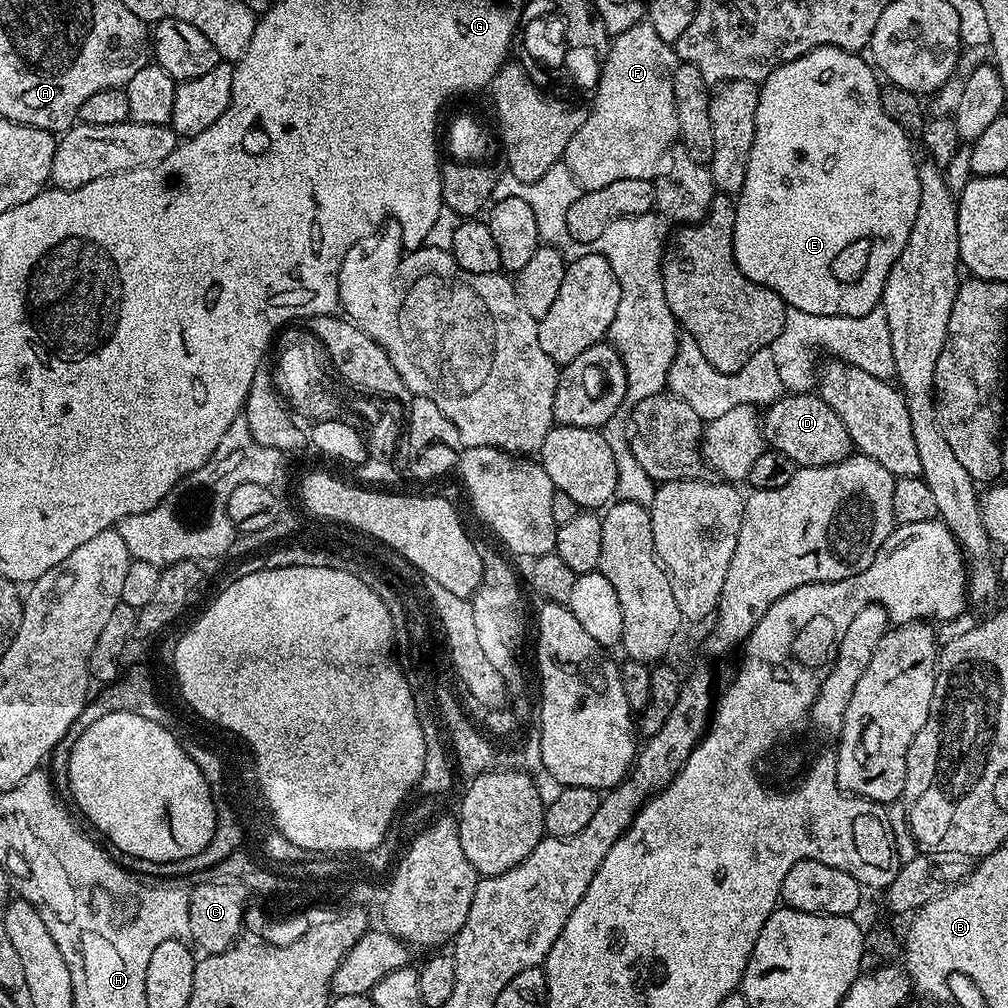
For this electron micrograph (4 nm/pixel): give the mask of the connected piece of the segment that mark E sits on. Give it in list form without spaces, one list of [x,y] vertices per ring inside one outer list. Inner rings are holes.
[[[822,46],[794,58],[794,62],[778,66],[778,70],[774,70],[764,79],[759,85],[758,114],[754,118],[754,146],[750,146],[746,178],[734,200],[736,221],[732,241],[738,270],[742,270],[742,274],[746,274],[750,282],[758,282],[774,290],[774,294],[781,296],[789,308],[797,308],[806,314],[816,316],[870,314],[881,303],[886,278],[898,254],[902,254],[906,238],[910,238],[910,230],[914,226],[914,214],[918,214],[920,170],[918,159],[916,160],[915,154],[912,153],[913,141],[908,133],[900,129],[898,122],[894,122],[885,114],[880,101],[881,81],[873,65],[867,59],[864,61],[862,57],[863,55],[834,46]]]

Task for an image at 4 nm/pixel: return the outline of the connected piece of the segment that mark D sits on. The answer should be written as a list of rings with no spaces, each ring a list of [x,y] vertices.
[[[811,391],[785,394],[767,405],[762,416],[762,427],[767,447],[786,454],[786,458],[802,468],[830,466],[834,462],[842,462],[854,452],[851,436],[838,414],[819,394]]]

